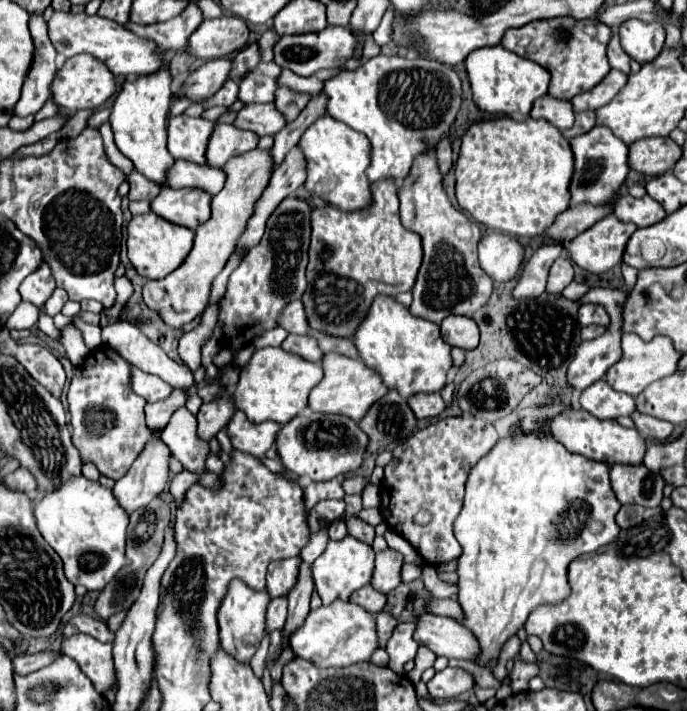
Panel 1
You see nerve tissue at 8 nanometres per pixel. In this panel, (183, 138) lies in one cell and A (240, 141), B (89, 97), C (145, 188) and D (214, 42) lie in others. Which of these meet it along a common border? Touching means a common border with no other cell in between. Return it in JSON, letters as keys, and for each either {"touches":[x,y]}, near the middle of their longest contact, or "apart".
{"A":{"touches":[207,145]},"B":"apart","C":"apart","D":"apart"}

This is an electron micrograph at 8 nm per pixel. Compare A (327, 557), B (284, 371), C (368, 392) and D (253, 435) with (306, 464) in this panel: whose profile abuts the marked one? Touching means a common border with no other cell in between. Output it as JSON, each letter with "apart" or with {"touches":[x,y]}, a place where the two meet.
{"A":"apart","B":{"touches":[293,417]},"C":{"touches":[334,413]},"D":{"touches":[277,435]}}

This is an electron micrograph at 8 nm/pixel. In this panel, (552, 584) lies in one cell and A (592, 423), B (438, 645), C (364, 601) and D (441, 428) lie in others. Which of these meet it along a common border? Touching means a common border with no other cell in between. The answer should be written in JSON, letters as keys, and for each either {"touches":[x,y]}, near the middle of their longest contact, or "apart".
{"A":{"touches":[567,448]},"B":{"touches":[473,636]},"C":"apart","D":{"touches":[464,498]}}

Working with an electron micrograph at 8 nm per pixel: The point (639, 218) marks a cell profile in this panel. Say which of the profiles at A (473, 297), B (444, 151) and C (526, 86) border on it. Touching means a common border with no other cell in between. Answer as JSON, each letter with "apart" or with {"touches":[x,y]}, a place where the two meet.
{"A":"apart","B":"apart","C":"apart"}

